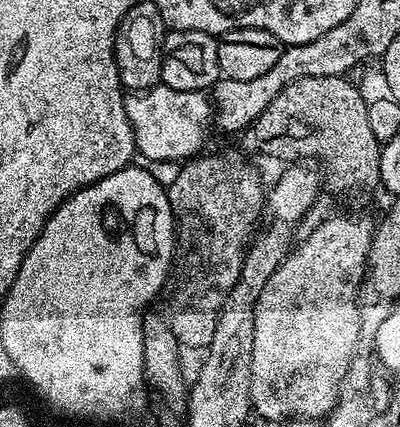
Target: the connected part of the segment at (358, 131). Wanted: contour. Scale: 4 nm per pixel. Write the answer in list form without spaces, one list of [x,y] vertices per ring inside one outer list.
[[[307,77],[290,83],[274,98],[274,103],[258,115],[250,127],[250,134],[256,145],[268,157],[277,157],[283,163],[300,163],[311,159],[322,170],[322,185],[332,193],[360,193],[363,189],[377,188],[380,185],[380,147],[382,142],[374,139],[374,131],[366,116],[368,101],[360,94],[354,82],[343,77]]]

